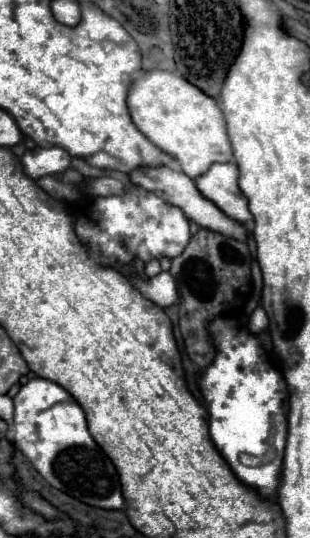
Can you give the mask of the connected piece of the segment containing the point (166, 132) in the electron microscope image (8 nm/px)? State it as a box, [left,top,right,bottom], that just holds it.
[128,69,232,177]

